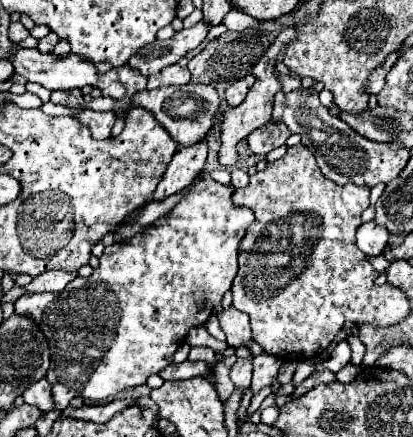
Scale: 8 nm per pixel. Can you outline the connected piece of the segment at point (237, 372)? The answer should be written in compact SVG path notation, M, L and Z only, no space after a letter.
M240 360L232 366L230 370L230 378L234 382L236 388L240 388L242 392L250 390L250 380L252 380L252 362L250 360Z

